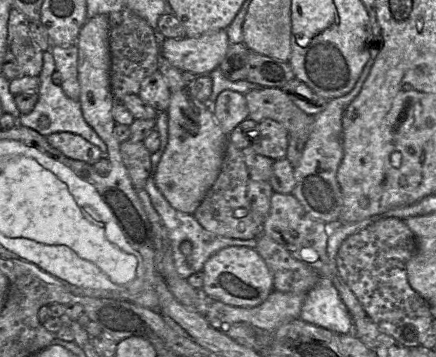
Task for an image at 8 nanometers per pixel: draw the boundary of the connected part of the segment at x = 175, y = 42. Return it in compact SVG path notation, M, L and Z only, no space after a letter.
M226 30L184 39L163 38L158 34L158 40L163 58L179 70L197 76L219 68L230 45Z

